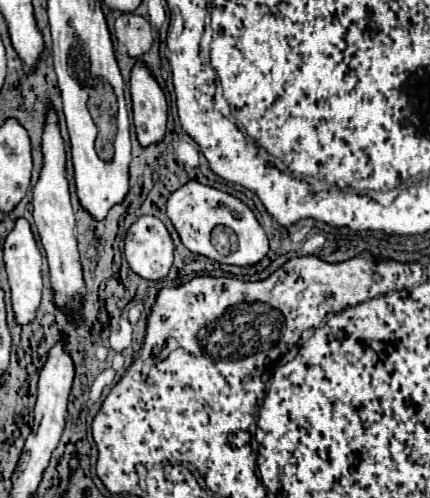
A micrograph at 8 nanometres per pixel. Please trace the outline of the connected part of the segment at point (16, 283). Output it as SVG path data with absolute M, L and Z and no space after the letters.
M18 219L14 231L6 237L4 263L6 263L8 283L10 283L10 289L12 289L12 309L14 309L16 323L18 325L28 325L36 317L36 309L40 307L40 297L42 297L42 275L40 275L42 255L40 255L40 249L34 241L34 235L32 235L26 219Z

